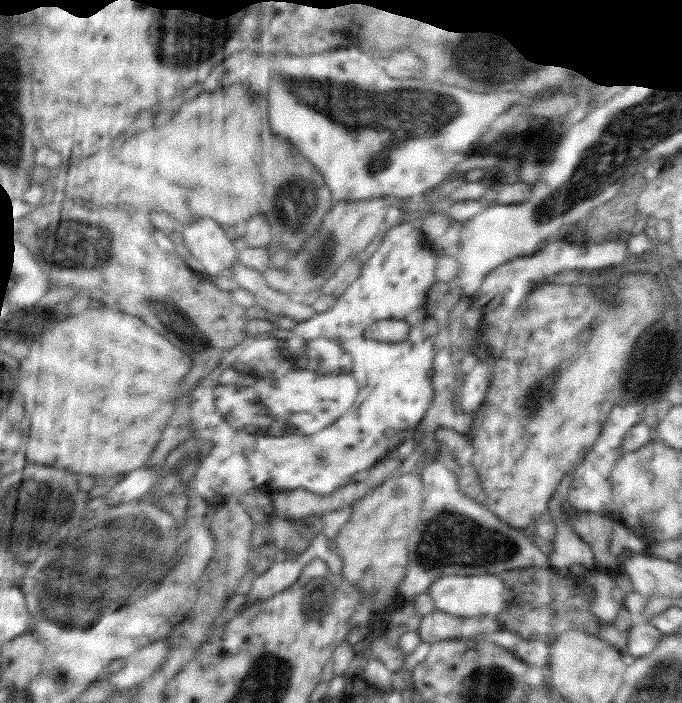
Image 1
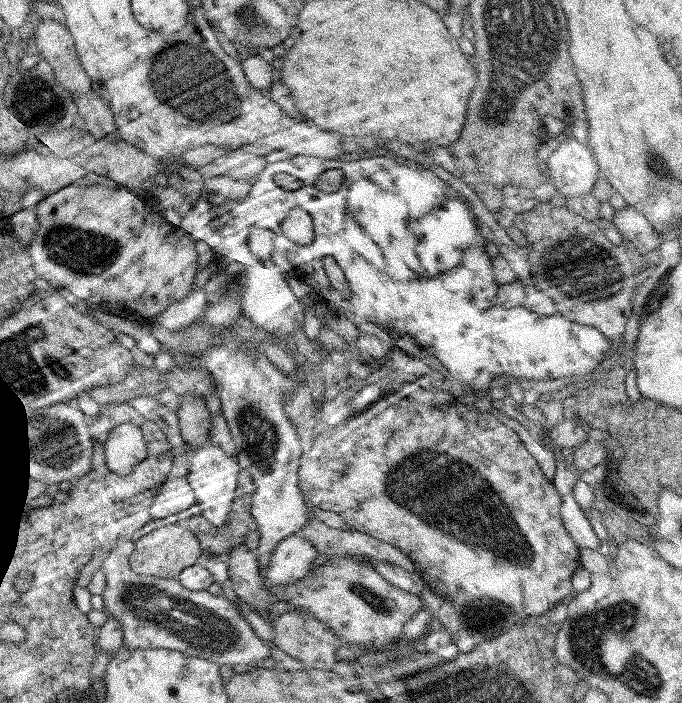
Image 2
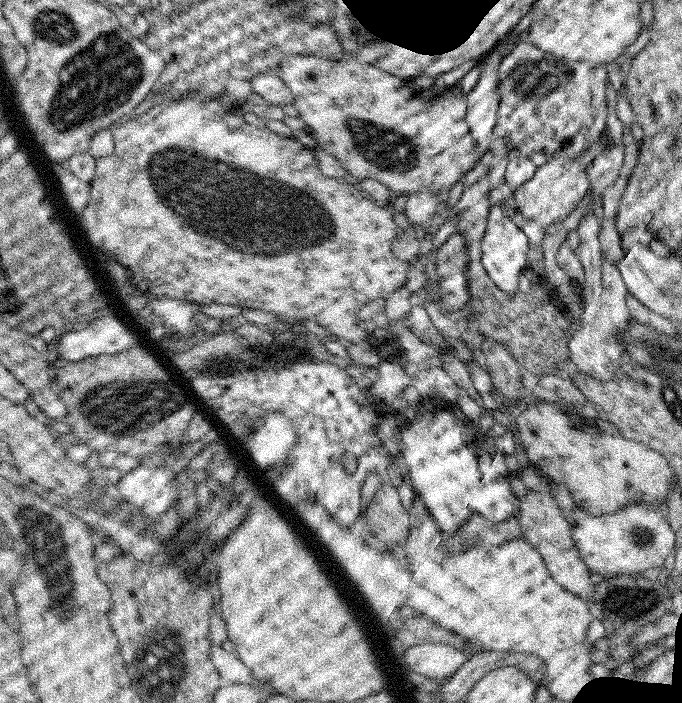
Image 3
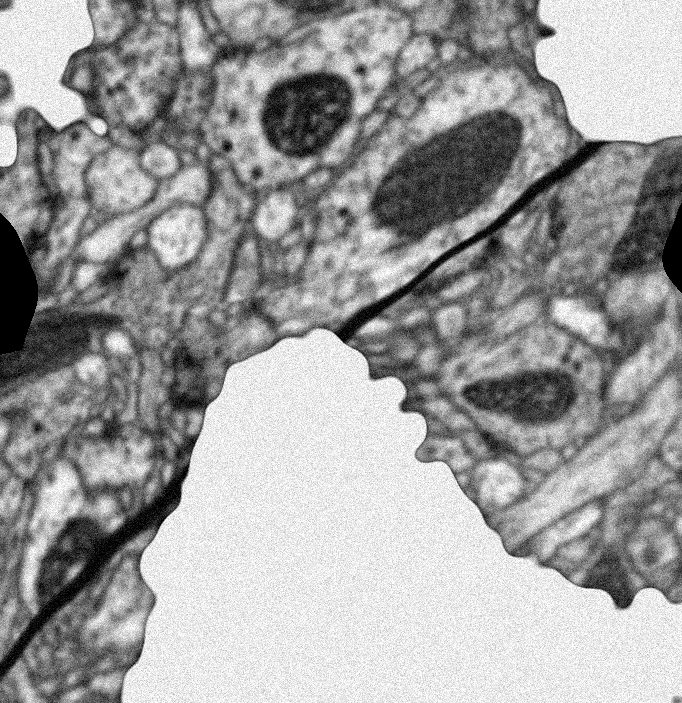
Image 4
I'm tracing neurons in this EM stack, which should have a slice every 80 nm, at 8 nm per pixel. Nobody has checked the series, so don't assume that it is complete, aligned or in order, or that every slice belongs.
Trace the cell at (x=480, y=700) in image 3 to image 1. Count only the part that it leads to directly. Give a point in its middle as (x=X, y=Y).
(x=3, y=615)

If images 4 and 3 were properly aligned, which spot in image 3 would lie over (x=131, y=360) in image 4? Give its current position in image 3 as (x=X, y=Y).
(x=520, y=365)

